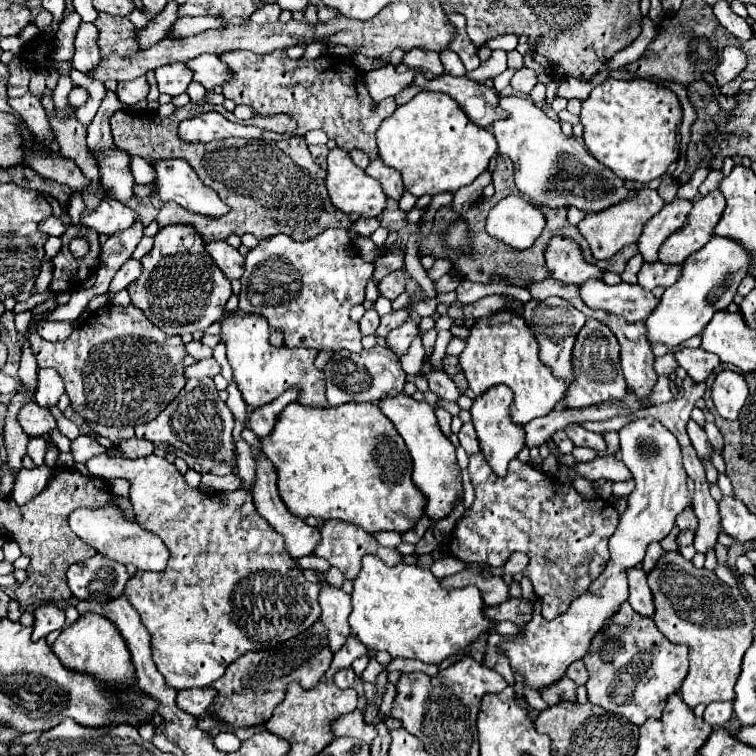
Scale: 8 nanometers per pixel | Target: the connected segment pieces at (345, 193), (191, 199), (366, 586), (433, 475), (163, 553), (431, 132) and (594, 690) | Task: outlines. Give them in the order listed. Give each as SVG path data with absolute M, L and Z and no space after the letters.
M342 148L330 150L330 154L328 154L328 170L326 172L328 172L328 176L326 176L328 194L330 194L332 204L338 210L342 210L346 214L354 212L354 214L358 214L362 218L378 218L384 212L388 198L382 192L380 184L374 178L370 178L362 168L358 168L352 162L352 158L350 158L350 154L346 150L342 150Z
M160 160L154 162L154 170L158 174L158 196L164 202L172 200L182 208L208 218L226 216L230 210L212 188L206 188L200 182L186 160Z
M364 556L362 570L358 578L354 580L354 592L352 592L352 614L350 614L350 630L352 634L364 642L366 648L374 650L386 650L392 654L392 658L410 658L420 660L426 664L440 664L446 658L466 650L472 642L476 642L482 634L490 634L494 628L494 622L484 616L484 602L480 596L480 590L476 586L466 588L452 588L446 590L440 586L440 582L434 578L430 570L424 570L420 566L386 566L378 556Z
M400 394L396 398L382 400L380 410L390 418L398 434L404 438L410 456L412 456L412 480L418 486L420 492L424 492L428 504L426 504L426 516L434 522L446 518L452 508L462 504L462 476L460 476L460 466L456 464L456 450L454 444L442 434L438 428L436 416L434 416L434 406L426 402L416 402L406 394Z
M106 504L104 508L96 510L78 508L68 516L68 524L80 540L96 548L96 552L100 552L102 556L116 560L118 564L132 564L136 566L136 570L144 572L162 572L166 568L168 548L162 544L162 540L156 534L144 530L138 522L124 520L120 508L114 504Z
M424 90L410 102L398 106L394 114L380 124L378 150L380 160L402 174L404 188L420 198L424 194L456 192L472 184L488 168L498 144L488 130L474 126L450 96Z
M628 602L622 604L622 608L610 618L606 628L594 636L588 654L584 656L584 664L590 672L590 678L586 682L588 700L596 706L602 706L606 712L618 714L622 718L628 718L632 724L642 726L648 718L660 718L662 710L666 706L666 700L670 694L678 694L682 680L688 674L688 648L682 644L672 644L654 624L652 618L640 616L632 610Z

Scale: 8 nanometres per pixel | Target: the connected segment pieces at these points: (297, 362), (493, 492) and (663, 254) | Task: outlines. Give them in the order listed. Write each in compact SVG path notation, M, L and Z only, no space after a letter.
M236 312L232 316L226 316L222 322L222 340L226 342L226 354L228 362L234 374L234 380L238 384L238 390L242 392L242 398L248 406L260 408L264 404L270 404L276 400L282 392L288 388L298 388L298 404L302 406L318 406L328 408L326 404L326 378L322 376L322 370L314 366L314 358L318 352L306 350L306 348L274 348L268 344L270 326L262 316Z
M472 454L470 456L470 480L476 490L476 502L472 510L466 512L464 520L452 532L448 540L448 552L464 562L484 562L490 566L504 566L512 552L526 552L530 556L530 564L526 566L524 574L532 580L534 592L542 602L542 616L546 620L554 620L562 612L568 610L570 602L582 596L590 582L598 578L598 574L606 568L608 562L608 538L612 536L614 528L618 526L618 512L606 500L602 506L594 498L584 498L574 486L556 484L556 480L548 478L546 474L538 472L530 464L522 464L520 460L512 460L508 466L508 476L498 478L492 468L486 464L484 456Z
M714 190L708 196L696 200L686 224L662 244L658 260L664 264L684 264L692 252L700 250L712 238L714 224L718 224L722 212L724 196L720 190Z

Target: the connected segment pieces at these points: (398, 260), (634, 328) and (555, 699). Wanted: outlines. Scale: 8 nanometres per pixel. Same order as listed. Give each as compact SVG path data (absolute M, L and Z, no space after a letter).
M388 252L388 254L384 254L384 256L378 258L376 264L374 264L376 268L374 268L372 280L374 280L374 282L380 282L386 274L402 268L402 264L404 264L404 254L402 254L402 252Z
M610 314L606 318L606 326L616 334L620 342L620 362L622 372L632 388L632 394L640 400L644 408L650 406L650 392L656 384L654 372L654 354L646 340L646 326L644 322L630 324L622 316Z
M564 678L564 680L558 680L556 684L552 684L550 688L546 688L542 692L542 698L554 706L554 704L560 704L560 702L576 702L576 684L570 680L570 678Z

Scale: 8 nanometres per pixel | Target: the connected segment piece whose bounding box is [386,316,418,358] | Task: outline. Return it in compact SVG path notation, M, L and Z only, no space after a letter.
M408 316L406 324L402 324L400 328L392 330L392 332L386 336L386 344L388 344L390 350L394 350L394 352L402 358L416 336L418 336L418 322L416 322L412 316Z

